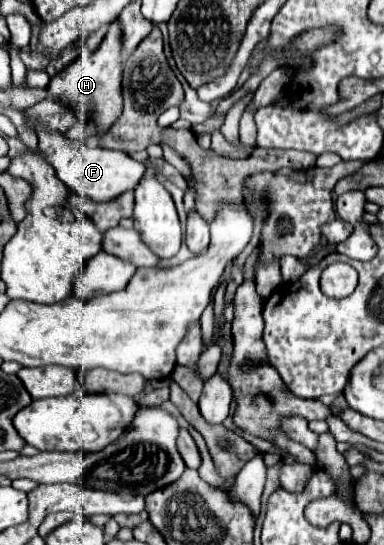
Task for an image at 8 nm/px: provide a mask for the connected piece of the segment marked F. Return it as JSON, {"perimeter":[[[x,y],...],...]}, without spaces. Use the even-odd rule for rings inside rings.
{"perimeter":[[[37,132],[39,150],[47,164],[53,166],[57,178],[79,196],[89,196],[95,202],[111,202],[127,190],[135,190],[145,174],[145,166],[119,150],[105,150],[97,146],[87,146],[79,140],[69,140],[67,136],[57,136],[51,132]]]}

